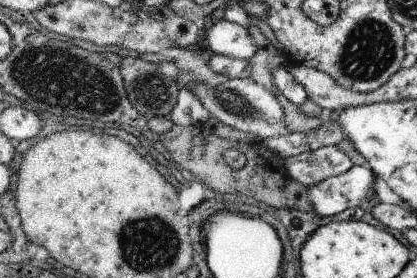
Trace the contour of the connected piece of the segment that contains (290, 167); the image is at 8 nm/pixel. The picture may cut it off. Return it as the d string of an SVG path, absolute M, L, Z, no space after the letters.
M323 146L315 151L289 156L283 161L289 175L305 187L317 185L319 181L345 173L353 167L351 159L337 146Z

